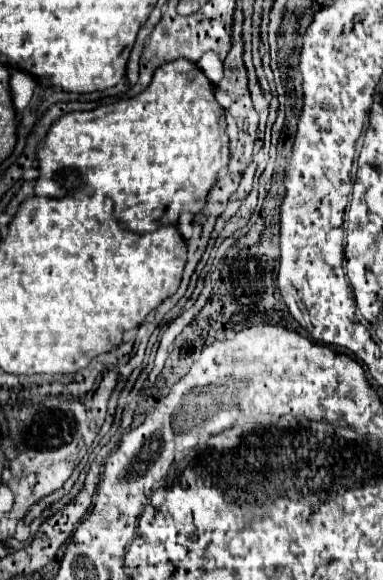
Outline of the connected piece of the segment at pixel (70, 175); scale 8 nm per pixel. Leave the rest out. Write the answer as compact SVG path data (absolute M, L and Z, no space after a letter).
M176 59L176 61L164 63L162 67L158 67L158 71L154 71L154 75L152 75L150 85L140 95L136 95L132 99L116 101L112 105L102 105L102 107L92 109L92 111L74 111L74 113L68 113L68 115L62 115L60 119L56 119L50 125L44 141L40 141L36 147L36 163L38 163L38 171L40 171L36 185L34 185L36 197L70 197L76 193L88 193L88 195L104 193L114 201L114 211L116 211L118 223L126 225L126 229L132 233L148 233L148 231L154 231L162 225L176 225L180 213L202 211L202 207L206 203L206 195L208 195L210 187L216 183L218 171L226 169L226 165L228 165L228 135L226 135L224 109L214 99L212 83L204 77L204 73L196 67L196 63Z

